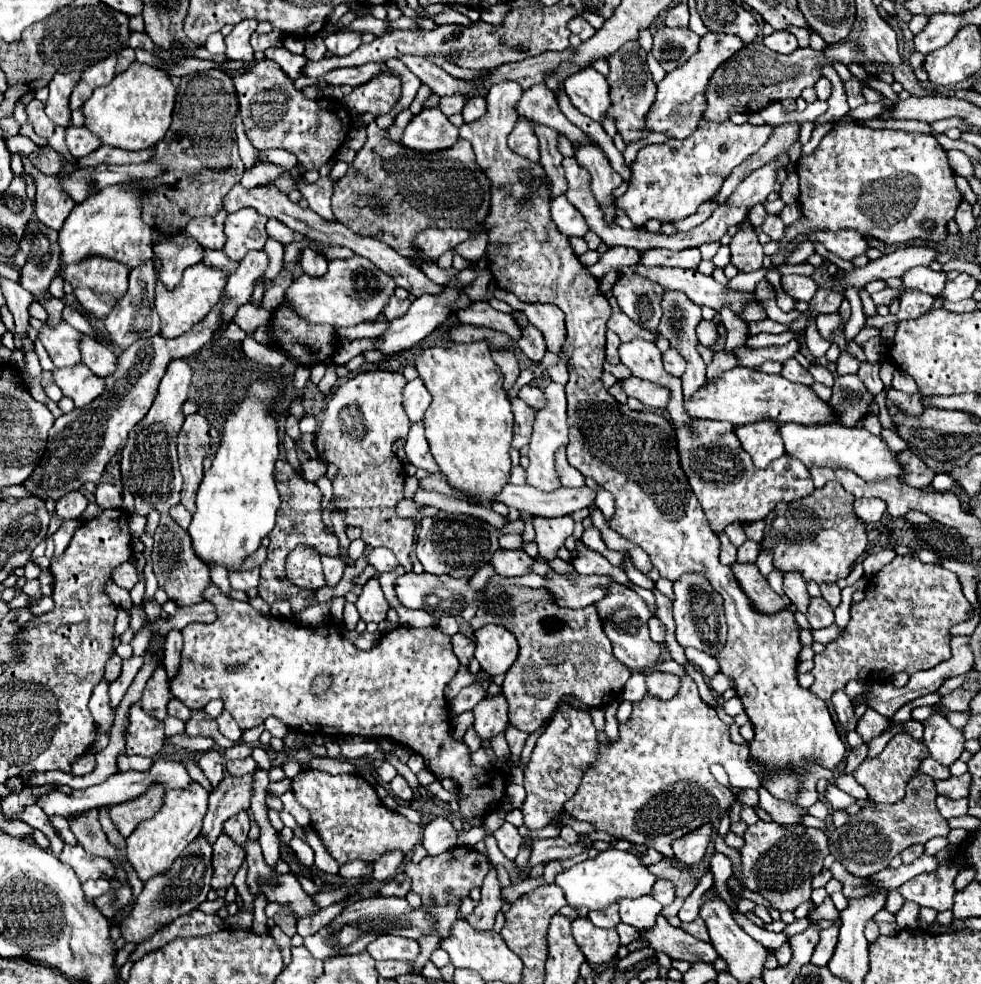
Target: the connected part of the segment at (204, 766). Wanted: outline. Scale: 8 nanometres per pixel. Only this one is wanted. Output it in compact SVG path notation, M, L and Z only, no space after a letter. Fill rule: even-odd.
M208 751L200 757L198 765L204 771L204 775L208 777L212 789L216 789L220 779L224 777L224 755L218 753L218 751Z

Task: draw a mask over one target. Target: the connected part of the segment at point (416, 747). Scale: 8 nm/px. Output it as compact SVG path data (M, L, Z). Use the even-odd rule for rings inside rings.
M214 583L206 587L204 601L214 603L218 619L210 625L190 623L182 629L184 649L180 673L170 683L170 691L188 709L202 709L212 699L222 699L226 711L236 719L240 729L250 729L264 723L268 717L278 717L290 729L306 735L362 735L362 737L386 737L392 739L414 753L424 757L426 769L438 779L452 779L458 785L458 805L462 819L474 819L492 811L504 799L506 777L502 783L502 773L496 769L484 769L472 763L470 749L464 741L456 741L450 735L448 701L444 697L446 685L456 675L460 663L452 651L450 637L438 631L438 627L414 629L396 627L382 635L380 643L370 651L354 647L354 643L344 635L344 625L332 623L320 627L296 625L290 619L278 619L274 615L264 615L256 611L248 601L234 601L224 595ZM318 675L330 675L332 685L326 693L314 695L312 681Z

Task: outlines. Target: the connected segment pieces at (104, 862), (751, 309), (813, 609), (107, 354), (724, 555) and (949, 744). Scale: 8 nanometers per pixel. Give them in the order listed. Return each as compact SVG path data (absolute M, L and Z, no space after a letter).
M64 845L60 859L62 859L62 863L70 865L76 871L76 875L82 883L88 881L88 879L98 879L100 875L114 877L114 873L116 873L116 867L108 859L92 857L80 845L76 845L76 847Z
M750 303L746 307L746 311L744 311L744 319L762 321L762 319L768 319L768 315L766 315L766 311L764 311L764 307L760 303Z
M812 597L808 611L806 611L808 623L812 629L822 629L822 627L830 627L834 623L834 611L832 607L820 599L820 597Z
M82 337L80 351L82 351L84 365L88 365L94 375L106 377L116 371L118 355L108 345L102 345L100 341L90 339L90 337Z
M722 533L722 535L718 535L720 537L720 543L722 543L722 547L720 547L720 561L724 563L724 565L734 565L734 561L736 561L736 547L730 543L730 539Z
M932 715L924 721L924 743L930 757L950 767L964 751L964 735L952 727L944 715Z

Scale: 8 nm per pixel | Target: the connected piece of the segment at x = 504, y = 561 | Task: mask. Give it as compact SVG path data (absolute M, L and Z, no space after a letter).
M498 549L488 561L496 573L514 577L514 575L526 575L530 573L530 565L534 563L532 557L528 557L522 549Z

